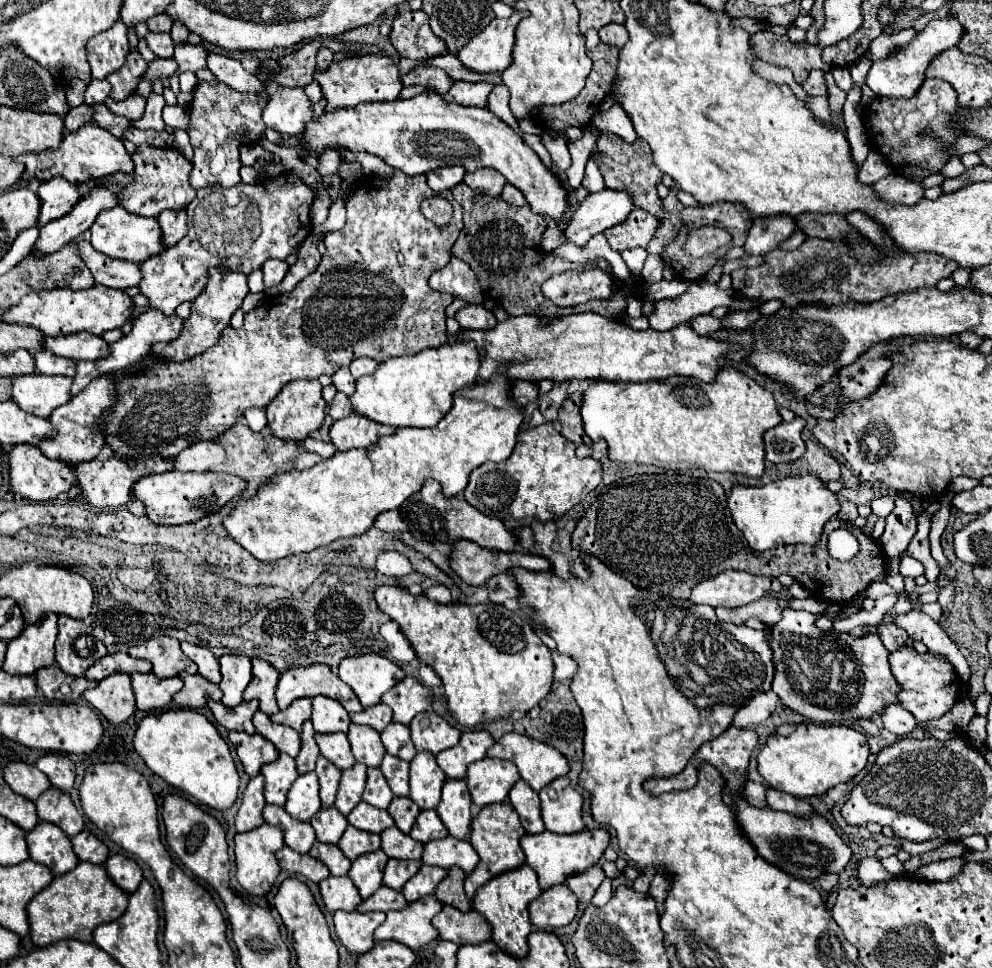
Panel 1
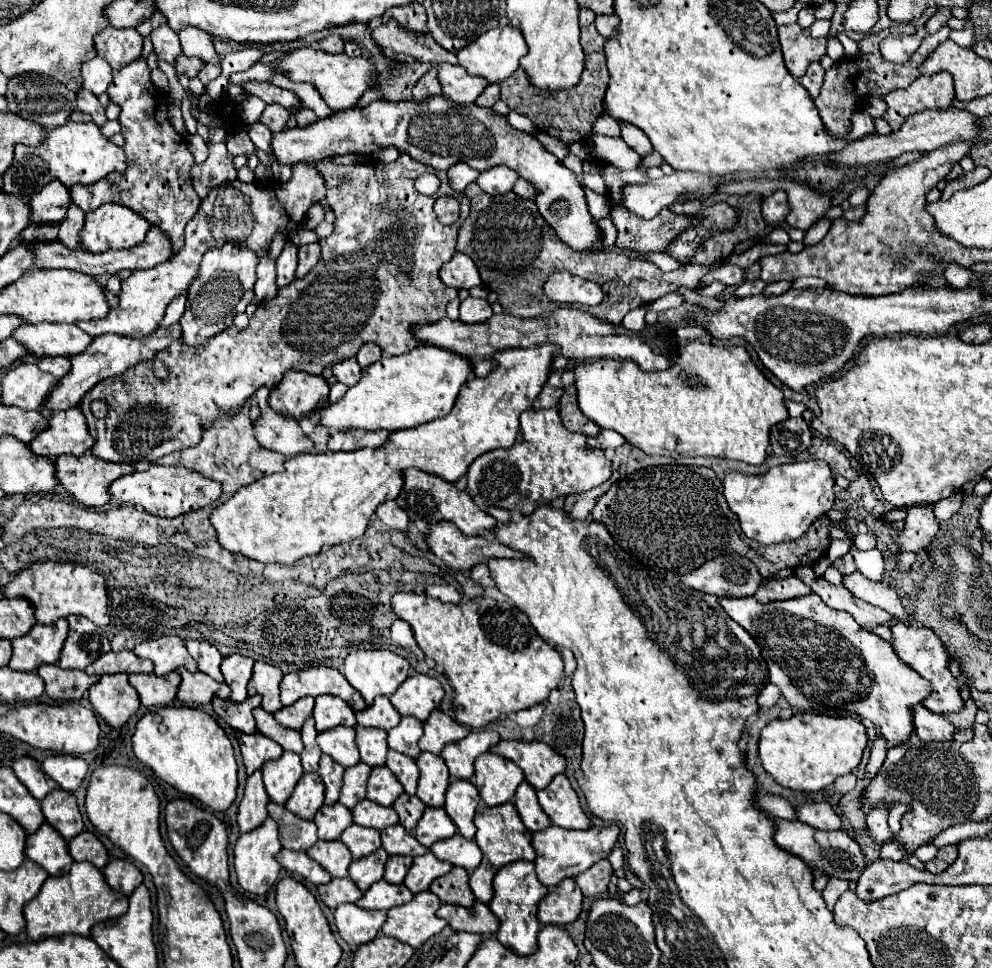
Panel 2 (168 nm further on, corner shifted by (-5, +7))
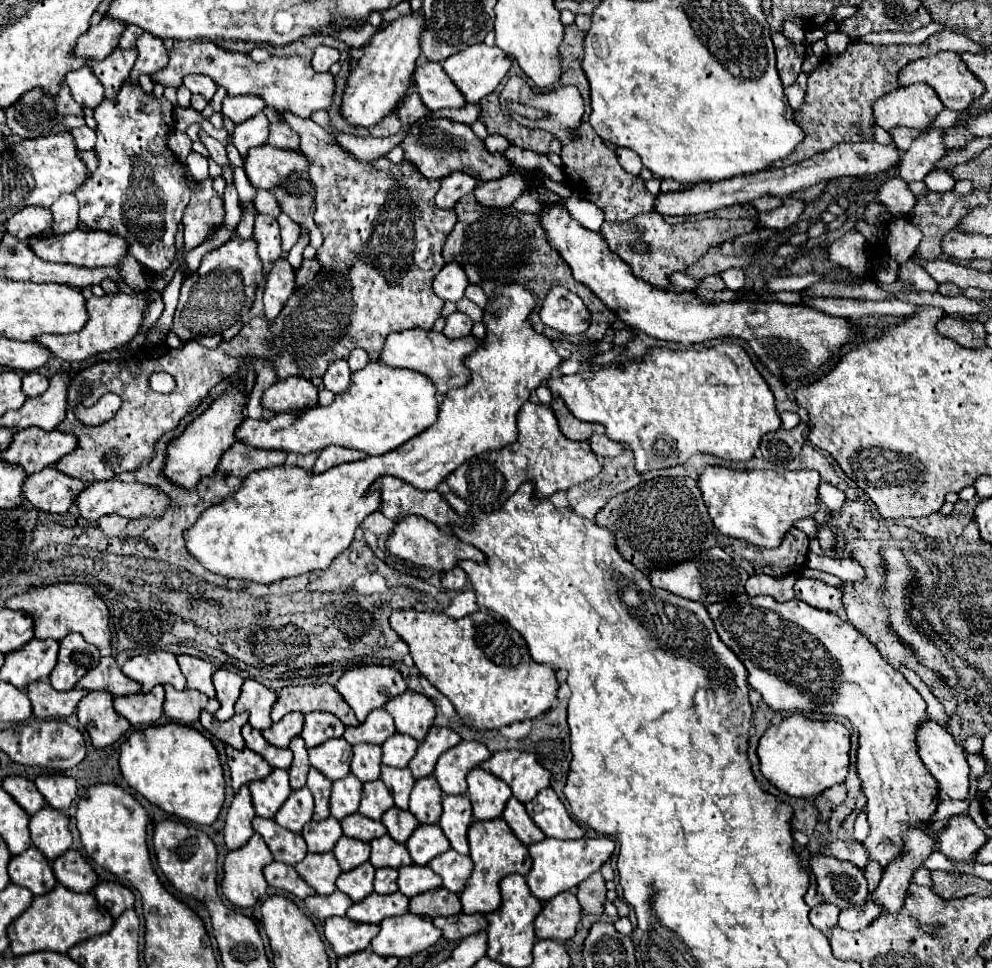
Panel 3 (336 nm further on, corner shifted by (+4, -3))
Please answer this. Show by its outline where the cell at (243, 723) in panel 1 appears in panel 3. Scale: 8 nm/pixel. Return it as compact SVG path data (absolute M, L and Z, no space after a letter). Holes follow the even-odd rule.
M204 712L200 714L200 724L204 730L208 730L210 734L214 734L220 742L236 748L236 750L242 750L244 748L244 738L240 734L240 728L248 722L248 714L242 712L242 714L234 714L230 720L226 722L220 722L216 720L212 714Z

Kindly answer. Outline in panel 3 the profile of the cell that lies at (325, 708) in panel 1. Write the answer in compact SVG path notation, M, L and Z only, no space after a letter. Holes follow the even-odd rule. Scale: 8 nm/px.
M316 712L316 714L308 714L306 722L304 722L304 730L302 730L302 738L306 742L306 748L314 748L324 744L330 738L342 738L344 734L344 724L332 716L332 714L324 714L324 712Z

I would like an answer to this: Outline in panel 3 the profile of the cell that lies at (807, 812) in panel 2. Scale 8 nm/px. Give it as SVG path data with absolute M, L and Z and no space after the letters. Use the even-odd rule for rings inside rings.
M844 840L830 842L830 844L826 844L826 854L834 856L838 860L848 860L860 870L864 870L870 860L868 850L860 842L844 842Z

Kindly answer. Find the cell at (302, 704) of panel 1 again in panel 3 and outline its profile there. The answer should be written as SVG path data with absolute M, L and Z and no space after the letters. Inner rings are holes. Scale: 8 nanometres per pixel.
M286 714L280 722L272 724L268 730L264 730L264 738L278 748L288 748L290 740L302 732L304 714Z

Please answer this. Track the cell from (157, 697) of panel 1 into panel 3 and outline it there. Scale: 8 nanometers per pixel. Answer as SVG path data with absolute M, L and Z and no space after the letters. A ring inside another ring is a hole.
M154 686L150 694L134 694L132 698L114 698L114 710L132 726L150 726L162 716L164 688Z

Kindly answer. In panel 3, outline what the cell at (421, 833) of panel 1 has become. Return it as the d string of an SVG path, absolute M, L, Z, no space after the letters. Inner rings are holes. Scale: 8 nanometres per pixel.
M420 824L408 838L406 846L416 864L428 864L432 858L450 850L450 842L438 824Z

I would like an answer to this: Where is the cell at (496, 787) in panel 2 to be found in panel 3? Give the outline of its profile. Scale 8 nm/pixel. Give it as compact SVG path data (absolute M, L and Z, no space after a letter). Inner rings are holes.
M480 768L468 772L468 798L472 802L474 820L500 818L510 796L512 792L508 790L508 784L500 782L500 778Z

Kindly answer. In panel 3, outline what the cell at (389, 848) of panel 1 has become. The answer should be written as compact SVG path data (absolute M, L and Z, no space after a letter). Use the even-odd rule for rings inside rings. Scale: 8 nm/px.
M388 834L372 840L370 846L372 846L370 864L374 868L400 868L400 866L412 864L412 858L410 858L406 846L394 842Z

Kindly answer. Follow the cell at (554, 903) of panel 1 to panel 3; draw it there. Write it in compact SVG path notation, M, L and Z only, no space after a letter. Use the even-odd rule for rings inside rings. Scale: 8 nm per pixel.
M562 892L562 894L554 896L552 900L544 902L542 912L540 912L540 914L536 916L536 920L534 920L536 936L538 936L540 940L550 938L550 940L566 942L566 940L570 940L570 938L576 934L576 926L578 926L580 918L582 918L582 908L580 908L580 904L578 904L576 896L574 896L572 892Z

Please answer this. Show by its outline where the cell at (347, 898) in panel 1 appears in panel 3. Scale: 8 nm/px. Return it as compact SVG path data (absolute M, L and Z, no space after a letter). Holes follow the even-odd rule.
M340 890L328 894L328 896L308 896L306 900L306 908L310 910L310 914L314 918L326 920L330 916L346 916L346 910L352 906L352 900L348 896L344 896Z

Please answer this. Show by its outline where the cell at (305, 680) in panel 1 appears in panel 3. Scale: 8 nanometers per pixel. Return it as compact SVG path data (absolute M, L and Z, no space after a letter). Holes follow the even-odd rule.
M330 684L320 686L286 686L278 692L278 700L272 708L272 722L282 720L288 712L330 712L342 720L344 726L358 726L352 708L340 698Z

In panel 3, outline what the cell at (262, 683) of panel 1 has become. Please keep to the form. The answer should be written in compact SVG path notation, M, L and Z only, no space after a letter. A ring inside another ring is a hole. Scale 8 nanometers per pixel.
M246 680L242 684L242 692L240 698L236 702L236 712L248 712L250 714L250 724L258 730L266 730L268 726L272 726L270 720L270 710L276 702L276 692L268 690L264 684L256 682L256 680Z

